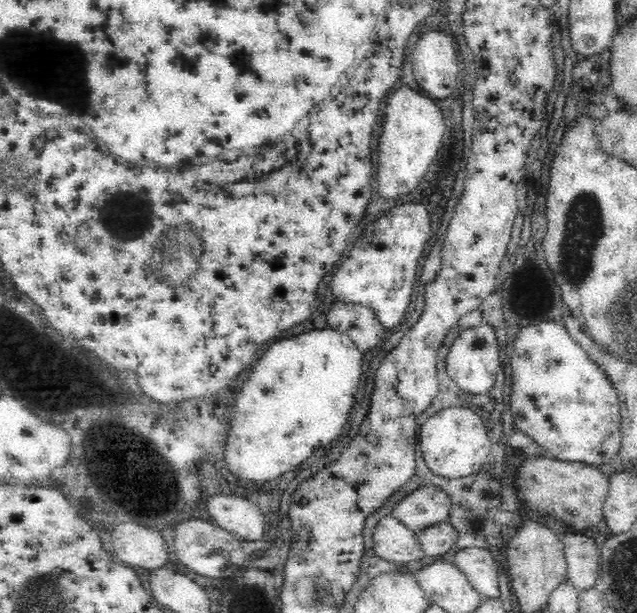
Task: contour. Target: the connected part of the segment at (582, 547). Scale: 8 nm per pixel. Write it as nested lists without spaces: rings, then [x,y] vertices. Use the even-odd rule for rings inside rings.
[[[568,533],[560,536],[560,540],[564,545],[571,586],[578,592],[600,587],[599,549],[594,539],[583,533]]]

